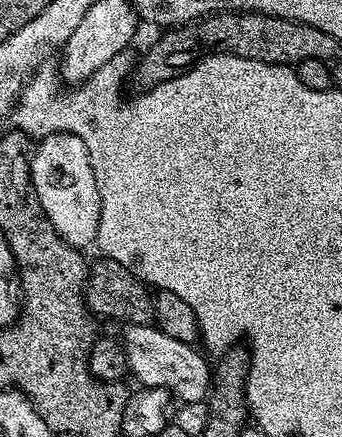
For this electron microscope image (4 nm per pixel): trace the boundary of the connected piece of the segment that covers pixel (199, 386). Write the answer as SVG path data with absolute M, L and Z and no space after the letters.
M128 324L122 329L121 341L124 352L128 356L130 375L139 379L144 389L163 388L174 396L176 401L188 404L189 402L204 402L209 396L209 385L213 375L212 365L207 365L208 357L195 344L186 344L177 341L165 334L155 324Z

